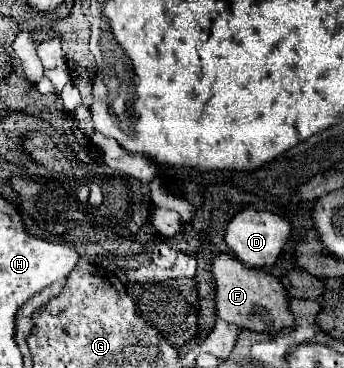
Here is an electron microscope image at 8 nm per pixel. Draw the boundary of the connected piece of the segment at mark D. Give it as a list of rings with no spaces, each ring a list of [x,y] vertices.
[[[244,209],[230,217],[224,233],[226,245],[234,251],[236,259],[240,259],[248,267],[270,267],[278,255],[284,249],[284,243],[290,237],[290,223],[270,211],[256,211],[256,209]]]

